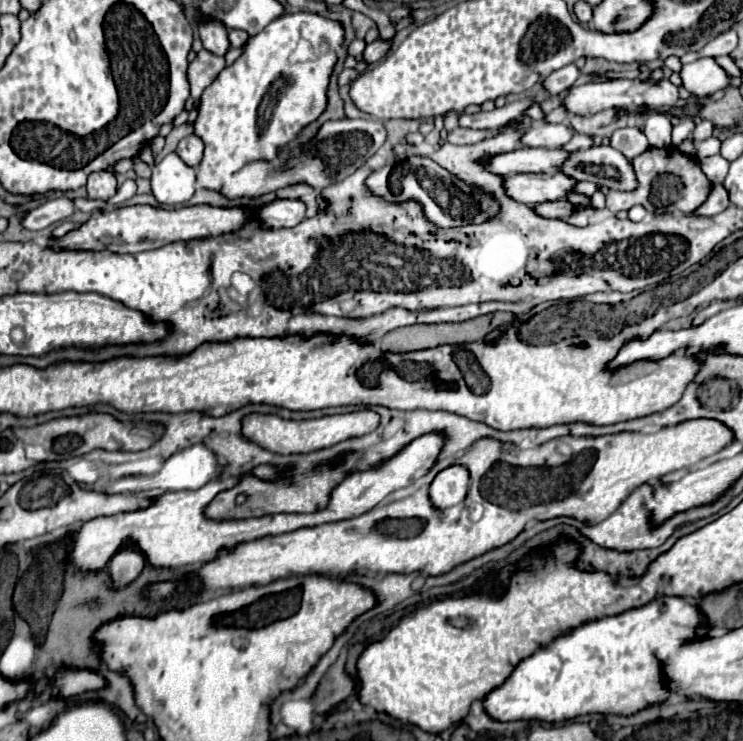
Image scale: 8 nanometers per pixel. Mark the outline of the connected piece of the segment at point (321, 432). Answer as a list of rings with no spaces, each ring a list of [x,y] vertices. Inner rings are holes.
[[[360,410],[360,412],[352,412],[352,414],[338,414],[338,416],[322,416],[316,420],[282,420],[276,414],[250,414],[244,418],[244,426],[242,426],[242,434],[252,440],[254,444],[258,444],[264,450],[276,452],[276,454],[308,454],[308,452],[316,452],[322,448],[330,448],[338,442],[350,440],[350,438],[360,438],[364,434],[370,434],[372,430],[376,430],[380,424],[380,416],[372,410]]]

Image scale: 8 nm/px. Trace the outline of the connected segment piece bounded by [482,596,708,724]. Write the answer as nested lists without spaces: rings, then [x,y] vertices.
[[[666,596],[666,610],[660,610],[660,602],[652,600],[642,608],[626,610],[616,616],[606,616],[600,620],[584,622],[572,632],[554,638],[546,646],[538,648],[532,656],[518,662],[512,674],[504,680],[502,686],[494,688],[482,700],[484,710],[490,718],[498,722],[510,720],[542,720],[542,722],[566,722],[580,714],[636,714],[648,704],[658,704],[668,698],[668,688],[664,688],[664,678],[660,674],[660,664],[654,652],[662,642],[684,644],[694,636],[702,636],[708,630],[704,616],[698,612],[696,604],[688,604],[678,596]]]

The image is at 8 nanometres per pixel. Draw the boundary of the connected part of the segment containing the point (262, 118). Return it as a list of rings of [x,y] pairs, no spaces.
[[[296,12],[296,14],[286,14],[286,16],[280,16],[276,18],[274,22],[270,22],[258,36],[250,38],[244,46],[244,54],[232,64],[232,66],[226,66],[220,76],[204,90],[202,98],[200,98],[200,110],[198,110],[198,118],[196,118],[196,136],[200,136],[204,140],[204,158],[202,162],[198,164],[198,170],[196,170],[196,186],[198,188],[210,188],[210,190],[218,190],[218,184],[220,184],[220,178],[226,178],[226,176],[232,176],[234,172],[238,172],[238,168],[242,168],[244,164],[248,164],[250,160],[274,160],[278,150],[286,146],[288,140],[292,140],[306,124],[310,124],[312,120],[316,120],[324,108],[326,108],[326,88],[328,88],[328,78],[330,78],[330,72],[334,68],[334,62],[336,62],[336,48],[342,44],[342,38],[344,38],[344,30],[338,22],[330,20],[330,18],[322,18],[318,14],[310,14],[310,12]]]

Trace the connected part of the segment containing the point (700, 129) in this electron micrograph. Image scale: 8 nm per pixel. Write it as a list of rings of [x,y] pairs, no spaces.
[[[702,120],[696,128],[694,128],[694,142],[702,142],[706,138],[712,136],[712,130],[714,130],[714,124],[710,120]]]

